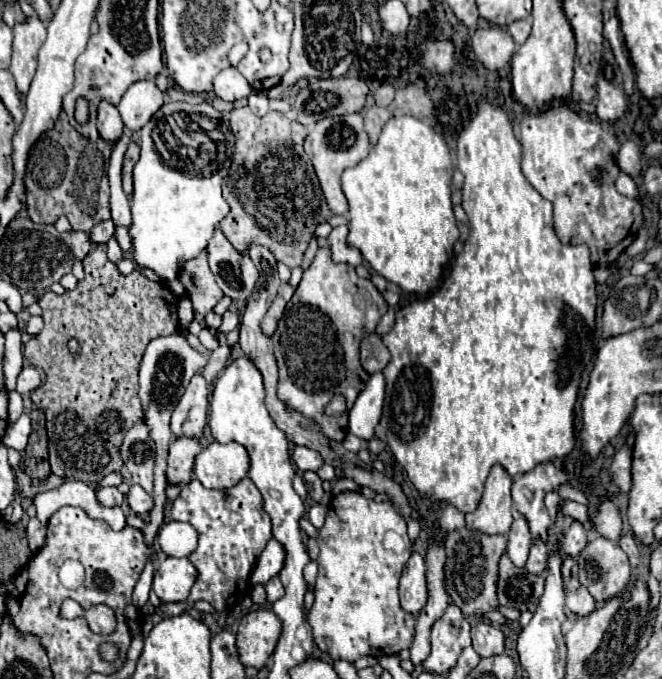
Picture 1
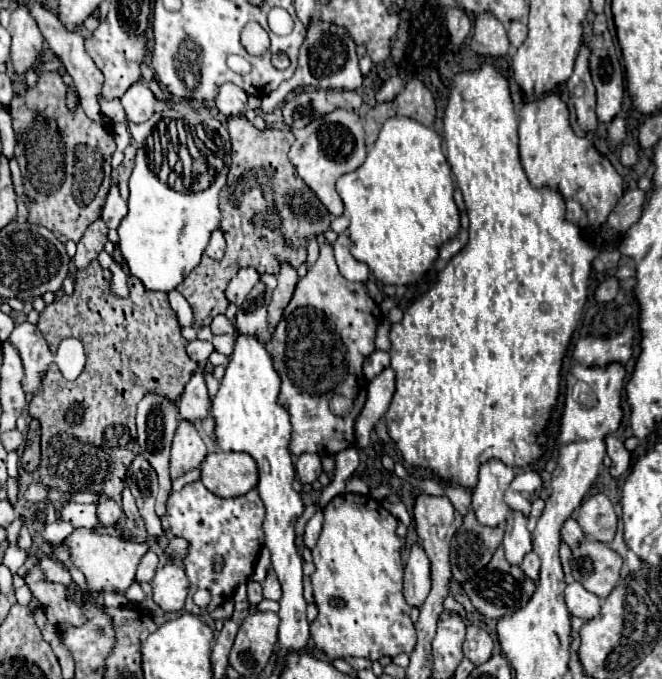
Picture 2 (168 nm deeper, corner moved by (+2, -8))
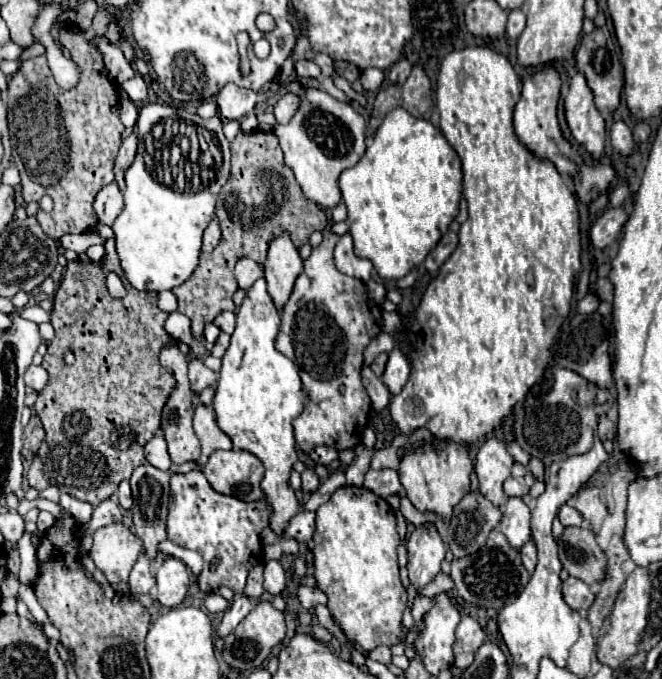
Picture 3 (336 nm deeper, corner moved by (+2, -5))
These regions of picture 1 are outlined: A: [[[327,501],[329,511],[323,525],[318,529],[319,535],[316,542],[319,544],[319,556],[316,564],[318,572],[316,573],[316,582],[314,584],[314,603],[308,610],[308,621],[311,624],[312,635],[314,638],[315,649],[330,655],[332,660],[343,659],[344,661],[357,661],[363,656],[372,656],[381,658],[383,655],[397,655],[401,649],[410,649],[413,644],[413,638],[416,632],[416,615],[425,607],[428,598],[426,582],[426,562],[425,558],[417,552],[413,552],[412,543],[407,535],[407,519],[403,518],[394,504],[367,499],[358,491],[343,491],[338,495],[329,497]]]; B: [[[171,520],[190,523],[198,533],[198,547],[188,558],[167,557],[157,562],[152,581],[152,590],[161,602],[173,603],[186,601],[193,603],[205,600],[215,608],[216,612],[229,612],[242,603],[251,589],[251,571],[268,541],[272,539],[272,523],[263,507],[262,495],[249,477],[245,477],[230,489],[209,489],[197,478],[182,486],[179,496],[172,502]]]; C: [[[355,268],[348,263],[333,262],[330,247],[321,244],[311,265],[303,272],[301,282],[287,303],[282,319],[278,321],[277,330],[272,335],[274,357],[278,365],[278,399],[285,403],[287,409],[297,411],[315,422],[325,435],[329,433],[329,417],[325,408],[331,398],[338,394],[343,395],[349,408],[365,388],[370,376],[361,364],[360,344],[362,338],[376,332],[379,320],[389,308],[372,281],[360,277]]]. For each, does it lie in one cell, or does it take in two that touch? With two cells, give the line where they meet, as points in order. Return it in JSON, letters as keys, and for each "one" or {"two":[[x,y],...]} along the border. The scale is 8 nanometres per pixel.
{"A":{"two":[[412,551],[402,568],[397,593],[399,604],[415,616]]},"B":{"two":[[188,557],[188,560],[195,567],[197,574],[186,600]]},"C":"one"}

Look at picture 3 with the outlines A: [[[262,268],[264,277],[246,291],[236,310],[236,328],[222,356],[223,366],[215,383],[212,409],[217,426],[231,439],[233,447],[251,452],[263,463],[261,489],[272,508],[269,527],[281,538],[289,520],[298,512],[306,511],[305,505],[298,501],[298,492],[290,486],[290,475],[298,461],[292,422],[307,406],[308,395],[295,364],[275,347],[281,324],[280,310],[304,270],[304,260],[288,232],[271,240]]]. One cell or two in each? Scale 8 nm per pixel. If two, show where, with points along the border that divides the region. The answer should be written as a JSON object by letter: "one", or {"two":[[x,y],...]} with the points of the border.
{"A":{"two":[[264,276],[266,292],[279,311]]}}

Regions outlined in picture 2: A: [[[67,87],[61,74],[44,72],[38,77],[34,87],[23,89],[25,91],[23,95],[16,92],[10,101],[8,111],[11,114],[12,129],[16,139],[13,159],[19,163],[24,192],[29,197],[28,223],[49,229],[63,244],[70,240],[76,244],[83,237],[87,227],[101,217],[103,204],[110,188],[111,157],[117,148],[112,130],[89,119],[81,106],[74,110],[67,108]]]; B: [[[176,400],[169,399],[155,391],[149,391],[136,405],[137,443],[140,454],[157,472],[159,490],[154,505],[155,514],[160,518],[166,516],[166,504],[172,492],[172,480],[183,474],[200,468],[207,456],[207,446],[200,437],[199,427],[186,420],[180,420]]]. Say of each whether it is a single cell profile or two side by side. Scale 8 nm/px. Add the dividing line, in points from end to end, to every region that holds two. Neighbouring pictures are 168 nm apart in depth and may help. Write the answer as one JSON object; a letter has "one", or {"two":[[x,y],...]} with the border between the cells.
{"A":"one","B":{"two":[[180,420],[175,427],[169,448],[169,476],[172,479]]}}

